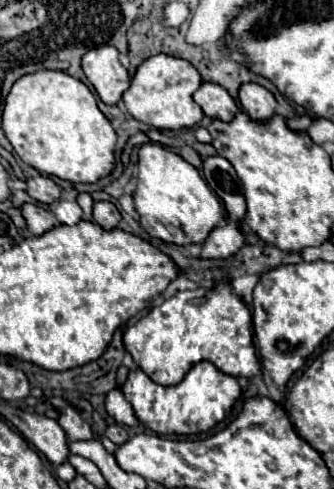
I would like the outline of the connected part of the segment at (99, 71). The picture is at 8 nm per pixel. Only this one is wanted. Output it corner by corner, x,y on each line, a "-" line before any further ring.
113,45
89,49
83,57
83,71
103,103
117,103
129,87
129,73
119,61
119,51

